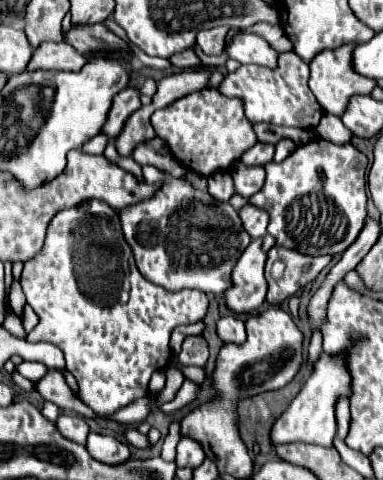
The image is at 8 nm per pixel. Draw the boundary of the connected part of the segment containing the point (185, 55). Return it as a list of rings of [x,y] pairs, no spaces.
[[[190,48],[190,50],[184,50],[184,52],[180,52],[180,54],[174,54],[174,56],[170,58],[170,64],[176,66],[176,68],[182,68],[182,70],[202,66],[202,64],[200,64],[200,58],[196,56],[196,52],[194,52],[192,48]]]

